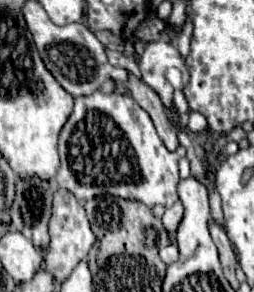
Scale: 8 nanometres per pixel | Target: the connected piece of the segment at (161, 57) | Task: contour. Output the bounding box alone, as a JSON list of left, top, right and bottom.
[140,39,190,107]

